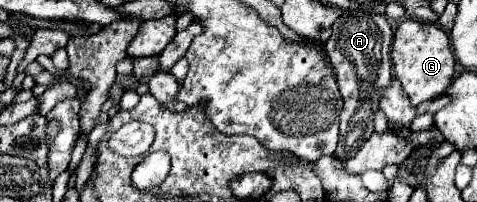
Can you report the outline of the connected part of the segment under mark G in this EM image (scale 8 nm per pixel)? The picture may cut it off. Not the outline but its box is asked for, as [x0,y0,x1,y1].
[391,19,455,107]

